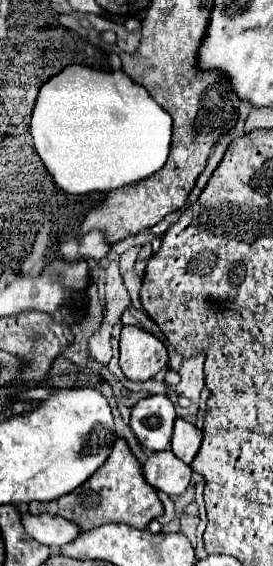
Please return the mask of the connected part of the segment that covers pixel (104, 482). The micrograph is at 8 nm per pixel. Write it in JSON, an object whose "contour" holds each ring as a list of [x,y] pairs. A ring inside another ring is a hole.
{"contour":[[[117,438],[105,466],[101,466],[83,486],[79,486],[79,490],[73,490],[71,494],[65,494],[63,498],[51,502],[31,502],[29,512],[31,514],[49,512],[63,516],[69,522],[75,522],[81,532],[109,522],[123,522],[137,530],[145,530],[151,520],[163,514],[163,504],[157,498],[157,490],[145,482],[141,464],[131,454],[127,442],[123,438]]]}

